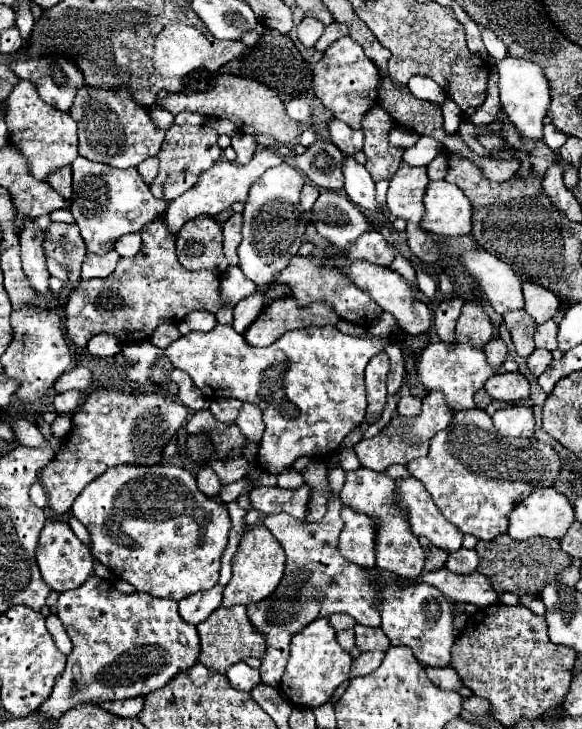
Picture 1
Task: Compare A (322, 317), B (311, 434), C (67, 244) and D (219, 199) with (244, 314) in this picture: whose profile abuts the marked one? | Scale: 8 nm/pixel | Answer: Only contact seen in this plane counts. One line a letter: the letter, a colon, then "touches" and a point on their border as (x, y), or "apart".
A: touches (254, 320)
B: touches (236, 330)
C: apart
D: apart

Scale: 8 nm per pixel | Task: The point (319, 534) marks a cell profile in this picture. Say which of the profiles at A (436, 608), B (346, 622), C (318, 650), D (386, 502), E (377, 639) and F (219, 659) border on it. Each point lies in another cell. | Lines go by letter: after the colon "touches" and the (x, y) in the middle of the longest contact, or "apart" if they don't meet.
A: touches (377, 605)
B: touches (344, 613)
C: touches (289, 645)
D: touches (341, 489)
E: touches (367, 625)
F: touches (257, 630)

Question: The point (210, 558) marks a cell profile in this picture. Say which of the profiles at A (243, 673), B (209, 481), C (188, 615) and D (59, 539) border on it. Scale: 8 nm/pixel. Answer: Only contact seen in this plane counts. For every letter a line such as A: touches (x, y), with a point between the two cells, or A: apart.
A: apart
B: touches (201, 490)
C: touches (197, 592)
D: touches (90, 552)

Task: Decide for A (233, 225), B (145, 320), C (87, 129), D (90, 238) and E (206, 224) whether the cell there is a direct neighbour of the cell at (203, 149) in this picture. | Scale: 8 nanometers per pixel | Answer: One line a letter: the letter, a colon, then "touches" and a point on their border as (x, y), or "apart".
A: apart
B: apart
C: touches (163, 143)
D: touches (156, 196)
E: apart

